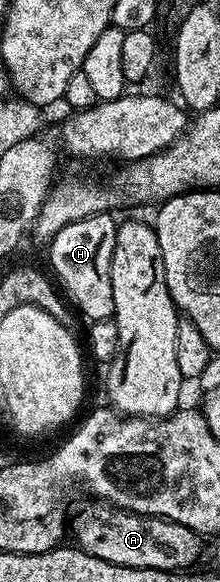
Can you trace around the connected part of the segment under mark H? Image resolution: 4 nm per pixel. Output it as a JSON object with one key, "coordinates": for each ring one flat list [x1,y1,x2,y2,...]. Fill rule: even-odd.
{"coordinates":[[104,213,93,214,84,220,76,220,60,228,60,232,56,232,56,236,48,242,50,266,55,274,53,277,60,283,69,305,79,315,82,313,90,322,105,322,114,317,110,261,112,248,116,244,119,223,113,222,110,218,113,217,109,213]]}

